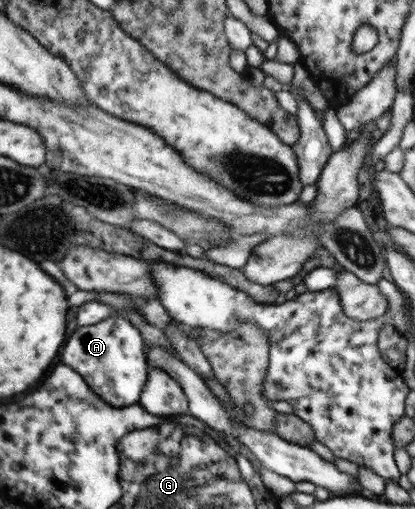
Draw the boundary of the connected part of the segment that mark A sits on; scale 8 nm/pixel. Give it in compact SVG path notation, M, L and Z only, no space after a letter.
M113 315L94 325L83 326L71 334L67 350L63 350L63 364L79 370L95 394L107 398L111 406L131 406L141 398L147 382L147 361L143 352L143 338L127 317Z

